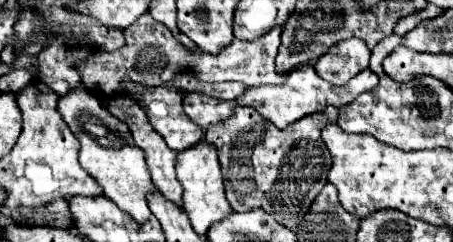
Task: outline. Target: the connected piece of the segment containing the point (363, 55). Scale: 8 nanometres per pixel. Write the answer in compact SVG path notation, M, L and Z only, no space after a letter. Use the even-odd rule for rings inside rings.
M353 37L336 43L326 55L322 55L316 63L316 71L328 83L342 85L369 67L369 63L370 49L362 39Z

